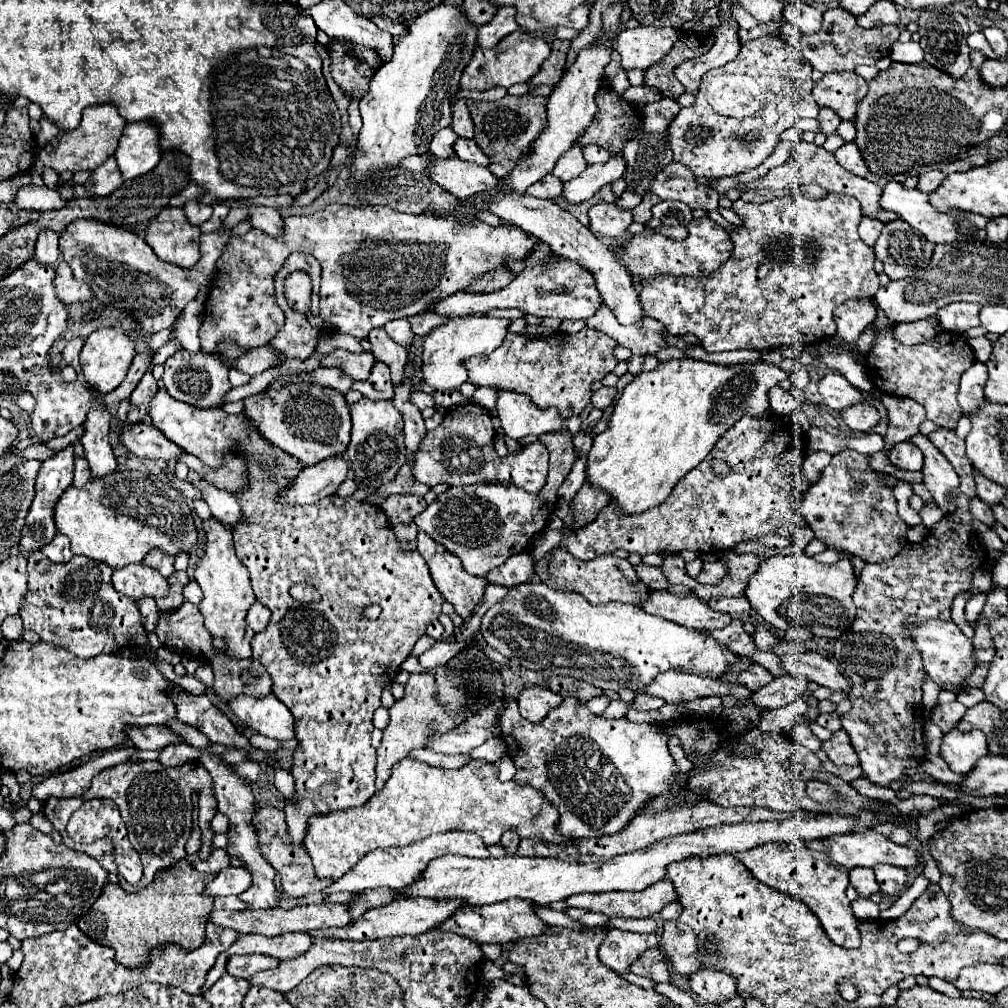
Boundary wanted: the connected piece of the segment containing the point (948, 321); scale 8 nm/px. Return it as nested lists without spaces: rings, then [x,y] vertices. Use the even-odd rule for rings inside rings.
[[[952,302],[944,308],[938,310],[938,320],[940,326],[948,332],[956,332],[962,334],[972,326],[978,326],[978,312],[980,312],[980,304],[970,304],[970,302]]]

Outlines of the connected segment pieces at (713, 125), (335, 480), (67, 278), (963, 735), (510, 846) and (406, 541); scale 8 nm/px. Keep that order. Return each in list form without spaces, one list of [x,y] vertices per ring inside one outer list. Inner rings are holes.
[[[762,36],[758,40],[746,42],[742,44],[738,60],[714,70],[718,74],[718,80],[734,80],[734,94],[738,94],[738,98],[742,74],[748,74],[748,78],[756,78],[756,82],[760,82],[760,90],[764,90],[764,102],[760,102],[760,110],[756,110],[756,114],[748,114],[748,118],[720,118],[720,114],[712,114],[712,106],[704,102],[704,86],[708,86],[708,78],[702,78],[702,86],[694,106],[682,108],[670,124],[670,148],[674,152],[674,160],[686,164],[696,176],[738,176],[760,166],[780,144],[780,134],[784,130],[796,126],[800,118],[816,118],[820,110],[816,106],[816,100],[812,98],[812,66],[782,38]]]
[[[326,458],[316,466],[304,468],[296,478],[294,486],[284,492],[278,502],[284,504],[316,504],[318,500],[334,494],[348,476],[348,462],[340,458]]]
[[[60,262],[56,268],[54,290],[56,290],[56,296],[60,298],[60,302],[64,302],[64,304],[72,304],[76,300],[88,300],[92,294],[84,282],[80,282],[72,276],[72,270],[66,262]]]
[[[950,730],[944,734],[940,756],[946,760],[952,772],[956,774],[968,774],[968,770],[974,770],[978,758],[984,758],[988,754],[986,738],[980,730],[972,732],[958,732]]]
[[[513,830],[507,831],[502,835],[500,844],[502,844],[502,848],[506,850],[506,856],[512,856],[512,854],[516,854],[519,840],[519,836]]]
[[[410,522],[410,524],[396,524],[392,526],[396,538],[402,542],[404,550],[416,550],[416,524]]]

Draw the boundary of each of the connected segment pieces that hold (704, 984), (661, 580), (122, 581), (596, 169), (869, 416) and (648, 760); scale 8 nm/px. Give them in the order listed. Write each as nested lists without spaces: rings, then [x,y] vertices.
[[[696,970],[696,974],[690,976],[690,986],[698,996],[712,1004],[736,996],[736,978],[724,974],[722,970]]]
[[[638,564],[634,570],[636,570],[638,578],[640,578],[640,580],[650,588],[650,590],[664,590],[664,588],[670,586],[668,580],[664,578],[664,574],[662,574],[660,568],[646,566],[646,564]]]
[[[132,564],[114,570],[112,584],[120,594],[126,594],[132,600],[138,600],[142,596],[158,598],[158,596],[166,596],[168,592],[166,578],[156,568],[144,564]]]
[[[612,154],[608,162],[604,164],[590,164],[578,178],[564,182],[564,192],[562,196],[572,202],[584,202],[588,198],[592,198],[602,186],[618,180],[624,174],[626,162],[622,154]]]
[[[866,400],[860,402],[860,406],[850,406],[850,408],[840,410],[838,412],[838,418],[850,430],[862,430],[862,432],[868,432],[870,428],[874,428],[876,422],[880,420],[878,410],[872,404],[868,404]]]
[[[512,696],[504,698],[504,710],[498,718],[498,730],[500,738],[508,746],[508,756],[516,764],[514,782],[532,786],[548,798],[558,814],[558,826],[556,830],[566,838],[586,838],[586,836],[606,836],[620,832],[630,818],[638,812],[638,808],[660,794],[672,794],[684,800],[696,800],[698,794],[686,790],[686,784],[682,786],[670,786],[674,782],[674,776],[680,774],[666,744],[666,736],[656,724],[636,724],[628,718],[602,718],[588,710],[586,702],[580,702],[578,698],[564,698],[564,702],[548,712],[544,722],[532,724],[518,712],[518,702]]]

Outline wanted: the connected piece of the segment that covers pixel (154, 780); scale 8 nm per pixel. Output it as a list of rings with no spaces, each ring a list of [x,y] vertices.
[[[158,760],[128,762],[128,764],[114,766],[110,770],[102,770],[98,776],[94,776],[90,790],[82,798],[48,798],[48,802],[42,804],[42,812],[52,822],[54,830],[62,836],[62,842],[68,848],[76,850],[76,844],[66,834],[66,824],[68,824],[70,816],[84,804],[84,800],[92,800],[92,798],[114,800],[120,810],[120,816],[128,828],[130,844],[142,858],[144,876],[132,888],[132,890],[138,890],[138,888],[148,886],[154,880],[158,870],[170,868],[176,864],[176,860],[188,858],[184,844],[192,830],[190,796],[194,790],[206,792],[208,788],[210,788],[209,793],[213,793],[212,778],[200,762],[188,762],[188,764],[182,764],[176,768],[168,768],[168,766],[160,764]]]

